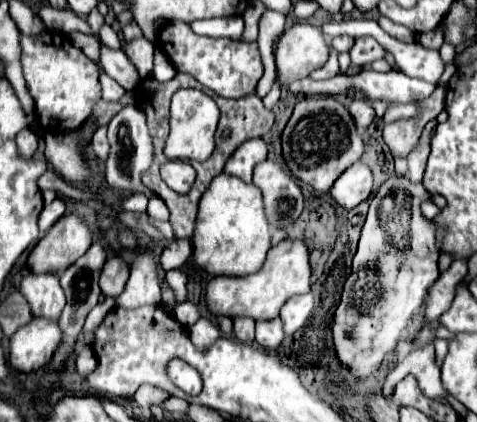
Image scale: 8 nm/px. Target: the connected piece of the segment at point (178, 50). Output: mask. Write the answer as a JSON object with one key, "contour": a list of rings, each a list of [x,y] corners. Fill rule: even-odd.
{"contour":[[[166,21],[164,27],[160,27],[156,37],[158,49],[172,61],[176,71],[190,73],[196,81],[200,81],[204,87],[212,89],[220,97],[242,97],[248,93],[254,93],[256,83],[260,81],[264,67],[260,59],[260,51],[256,43],[246,41],[232,41],[232,39],[212,39],[196,35],[190,27],[190,23],[184,21]]]}

